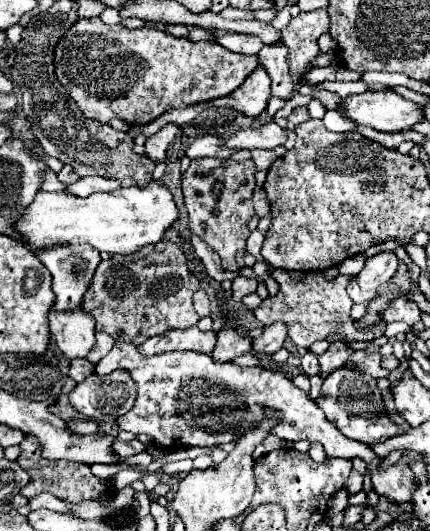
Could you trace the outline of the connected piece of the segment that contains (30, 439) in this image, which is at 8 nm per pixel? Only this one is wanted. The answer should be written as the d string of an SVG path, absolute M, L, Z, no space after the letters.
M24 436L24 440L20 442L22 454L18 458L18 462L22 464L22 468L30 474L32 482L22 488L22 496L32 498L40 492L50 492L56 498L60 498L66 504L80 504L84 500L100 500L100 502L108 502L112 498L112 486L106 480L96 478L90 472L88 464L80 464L80 462L68 462L68 460L46 460L42 458L42 446L38 442L38 438L34 436Z

